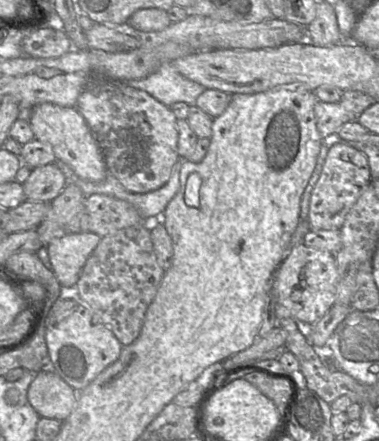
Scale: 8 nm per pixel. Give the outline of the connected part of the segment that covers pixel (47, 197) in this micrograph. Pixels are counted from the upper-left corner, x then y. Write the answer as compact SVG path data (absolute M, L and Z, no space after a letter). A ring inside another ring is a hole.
M55 162L32 168L22 183L26 200L43 202L51 202L66 185L65 175Z

